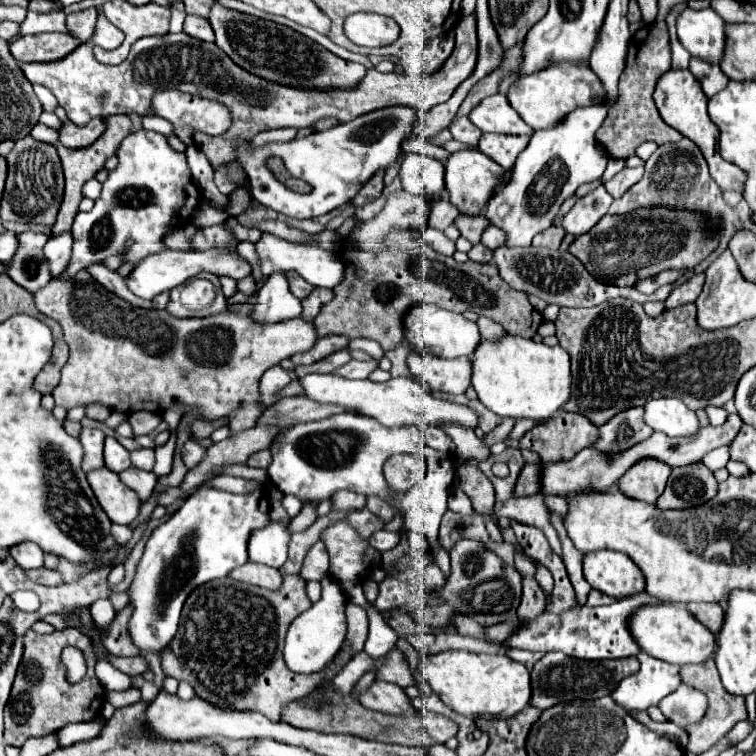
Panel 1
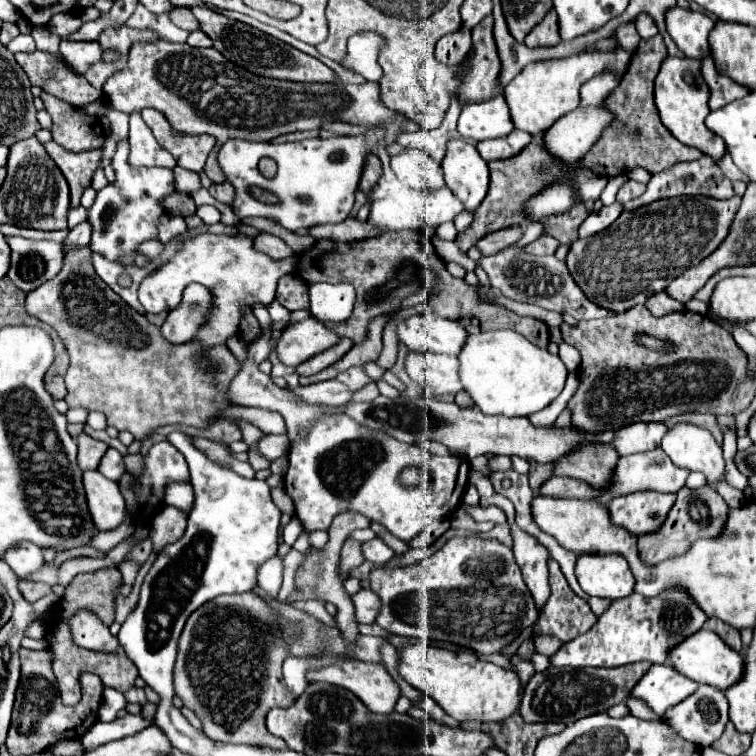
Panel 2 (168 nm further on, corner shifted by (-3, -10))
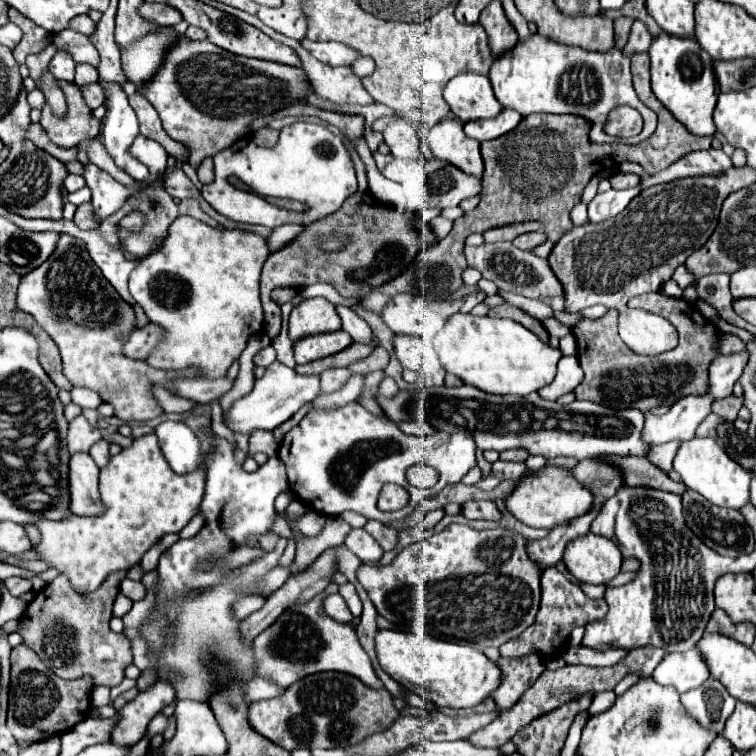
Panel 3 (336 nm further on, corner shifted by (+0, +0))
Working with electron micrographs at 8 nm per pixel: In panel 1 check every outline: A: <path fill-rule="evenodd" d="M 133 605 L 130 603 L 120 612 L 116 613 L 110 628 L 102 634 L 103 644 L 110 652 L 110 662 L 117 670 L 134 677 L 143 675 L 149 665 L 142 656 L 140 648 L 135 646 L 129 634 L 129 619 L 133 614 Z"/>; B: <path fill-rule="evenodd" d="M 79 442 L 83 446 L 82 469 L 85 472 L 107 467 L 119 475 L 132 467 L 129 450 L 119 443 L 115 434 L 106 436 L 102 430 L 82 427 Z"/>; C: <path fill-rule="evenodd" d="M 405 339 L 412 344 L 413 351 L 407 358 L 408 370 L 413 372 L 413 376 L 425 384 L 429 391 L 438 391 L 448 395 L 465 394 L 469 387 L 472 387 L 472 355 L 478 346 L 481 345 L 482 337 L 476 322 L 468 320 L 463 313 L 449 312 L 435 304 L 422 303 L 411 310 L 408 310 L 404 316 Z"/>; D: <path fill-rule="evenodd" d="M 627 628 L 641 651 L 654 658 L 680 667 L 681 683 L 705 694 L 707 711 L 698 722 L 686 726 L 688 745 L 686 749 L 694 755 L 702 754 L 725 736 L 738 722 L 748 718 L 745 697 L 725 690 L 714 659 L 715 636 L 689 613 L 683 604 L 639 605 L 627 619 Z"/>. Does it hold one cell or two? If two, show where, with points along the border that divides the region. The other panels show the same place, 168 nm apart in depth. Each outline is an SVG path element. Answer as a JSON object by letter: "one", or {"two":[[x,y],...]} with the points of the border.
{"A":{"two":[[110,655],[126,656],[141,655]]},"B":{"two":[[106,436],[103,441],[105,466]]},"C":{"two":[[413,349],[445,358],[461,356],[468,356],[470,358]]},"D":{"two":[[713,657],[709,656],[700,662],[685,663],[679,666]]}}

